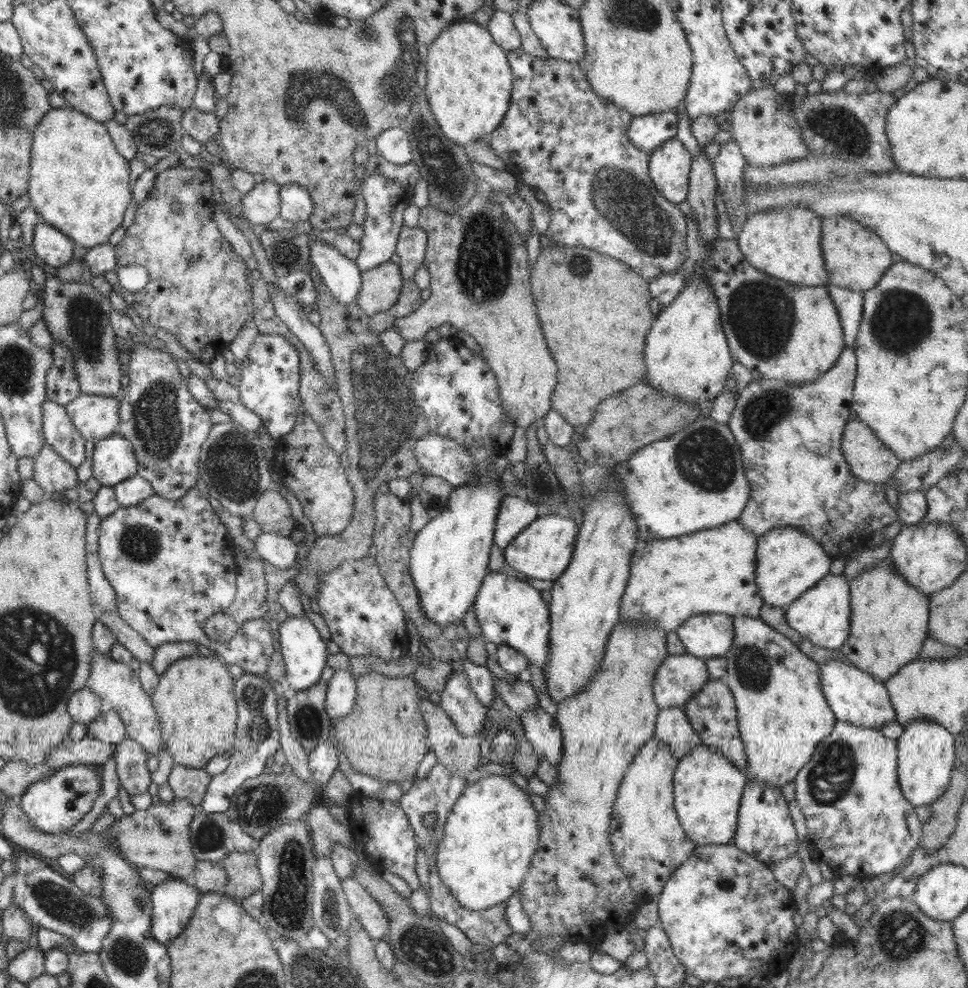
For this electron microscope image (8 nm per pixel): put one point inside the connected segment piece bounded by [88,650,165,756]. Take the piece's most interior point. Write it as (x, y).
(115, 683)

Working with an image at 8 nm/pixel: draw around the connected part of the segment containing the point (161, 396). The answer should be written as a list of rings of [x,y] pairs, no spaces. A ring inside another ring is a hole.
[[[147,340],[136,345],[130,354],[129,385],[119,401],[120,424],[116,432],[132,445],[138,463],[137,474],[145,478],[156,495],[170,500],[184,498],[188,489],[196,487],[200,476],[199,462],[202,444],[213,427],[208,408],[203,407],[188,391],[188,380],[180,375],[176,359],[163,347]]]

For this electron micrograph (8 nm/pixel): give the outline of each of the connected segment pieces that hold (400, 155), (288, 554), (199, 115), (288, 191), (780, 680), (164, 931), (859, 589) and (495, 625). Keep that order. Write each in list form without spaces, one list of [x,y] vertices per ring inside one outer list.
[[[396,127],[383,130],[375,138],[377,154],[388,162],[406,164],[412,162],[412,148],[405,128]]]
[[[261,533],[254,541],[258,554],[272,566],[286,570],[297,562],[298,545],[290,536],[276,533]]]
[[[188,108],[183,111],[181,127],[186,135],[201,142],[204,146],[207,142],[218,138],[220,135],[220,120],[214,112],[207,113],[196,108]]]
[[[295,183],[281,185],[280,216],[290,222],[297,223],[308,220],[314,214],[314,201],[306,189]]]
[[[735,616],[733,629],[732,648],[725,656],[728,674],[722,681],[730,688],[735,700],[739,735],[748,761],[744,773],[748,781],[756,778],[756,781],[781,789],[795,780],[798,771],[812,758],[818,744],[830,736],[837,722],[836,715],[822,693],[818,663],[802,654],[796,643],[760,618]]]
[[[175,877],[151,888],[153,937],[168,945],[180,935],[193,915],[201,894],[195,886]]]
[[[885,559],[876,566],[865,568],[850,585],[850,634],[839,649],[853,666],[872,675],[878,682],[886,683],[906,664],[918,660],[918,652],[929,634],[930,594],[914,588],[897,572],[891,560]]]
[[[504,570],[487,571],[473,603],[476,620],[482,635],[496,646],[510,646],[526,656],[528,664],[546,669],[550,656],[551,624],[549,605],[542,599],[540,591],[526,580],[520,580]]]

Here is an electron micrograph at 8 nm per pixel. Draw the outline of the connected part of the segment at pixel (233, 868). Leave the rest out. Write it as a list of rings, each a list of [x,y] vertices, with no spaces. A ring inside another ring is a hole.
[[[231,852],[220,861],[220,865],[227,876],[222,894],[242,900],[261,890],[263,882],[257,867],[256,853]]]

